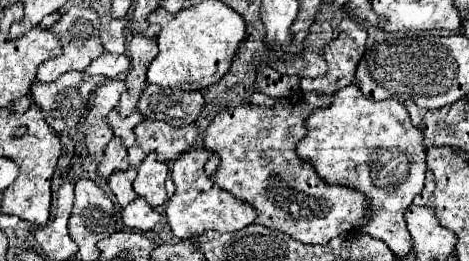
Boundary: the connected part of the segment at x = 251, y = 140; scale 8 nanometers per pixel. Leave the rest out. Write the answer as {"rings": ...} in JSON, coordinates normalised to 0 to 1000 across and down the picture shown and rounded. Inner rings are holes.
{"rings":[[[642,356],[646,387],[625,395],[620,379],[595,379],[586,410],[565,402],[518,402],[501,418],[475,418],[458,441],[454,471],[441,487],[437,510],[437,556],[471,602],[471,632],[454,678],[454,693],[488,732],[497,755],[510,755],[544,793],[552,816],[552,854],[565,870],[582,870],[595,885],[608,885],[625,916],[642,931],[667,931],[667,939],[697,939],[710,908],[761,877],[778,854],[778,831],[791,816],[787,762],[736,709],[723,701],[697,701],[689,693],[663,625],[646,617],[629,586],[629,556],[638,533],[655,517],[655,448],[672,418],[693,418],[706,402],[706,364],[680,364],[680,356]]]}

